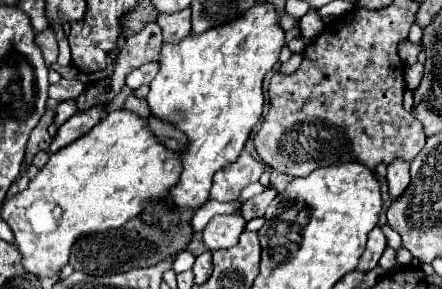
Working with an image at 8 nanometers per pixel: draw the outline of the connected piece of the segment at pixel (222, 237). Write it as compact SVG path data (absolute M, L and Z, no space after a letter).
M215 215L203 229L203 241L211 251L233 247L237 245L245 223L247 221L241 215Z

